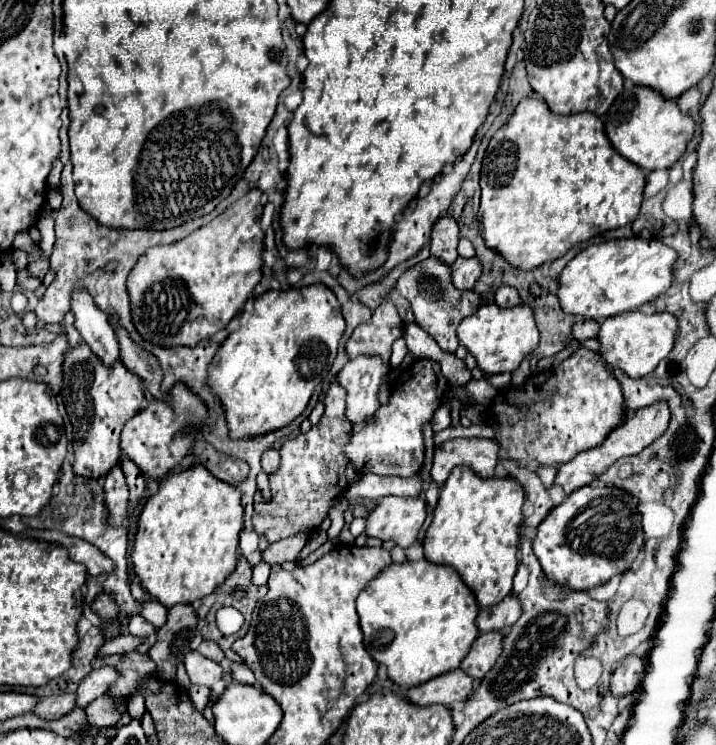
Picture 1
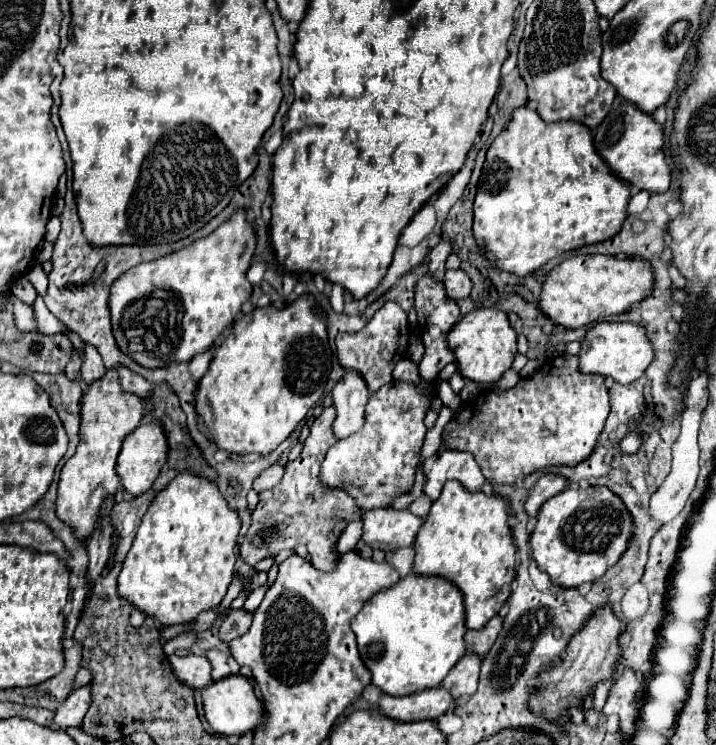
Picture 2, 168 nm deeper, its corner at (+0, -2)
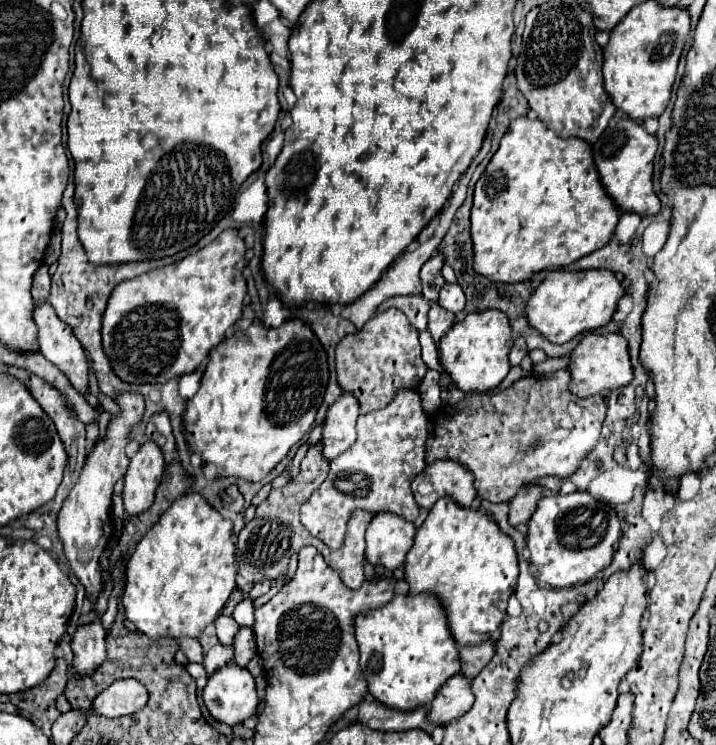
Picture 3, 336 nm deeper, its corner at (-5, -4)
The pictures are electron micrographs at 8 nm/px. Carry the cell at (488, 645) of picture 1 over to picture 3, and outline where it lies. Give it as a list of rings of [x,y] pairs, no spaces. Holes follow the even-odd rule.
[[[458,673],[440,687],[434,701],[430,703],[430,723],[446,725],[448,721],[464,715],[472,707],[472,703],[474,695],[470,689],[470,681],[466,681]]]

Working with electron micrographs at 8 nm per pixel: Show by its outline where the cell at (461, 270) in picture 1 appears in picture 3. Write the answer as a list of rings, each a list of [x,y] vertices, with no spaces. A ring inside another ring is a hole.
[[[444,283],[442,291],[440,291],[440,297],[438,297],[438,303],[440,303],[446,311],[458,313],[458,311],[464,309],[466,295],[462,293],[462,287],[460,287],[458,283]]]

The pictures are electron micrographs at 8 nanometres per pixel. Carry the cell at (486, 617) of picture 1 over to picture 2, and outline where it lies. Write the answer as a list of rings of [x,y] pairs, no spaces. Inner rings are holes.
[[[493,617],[485,629],[481,631],[467,631],[465,633],[465,645],[467,645],[467,653],[475,653],[479,657],[483,657],[495,643],[499,631],[503,627],[503,619],[501,617]]]

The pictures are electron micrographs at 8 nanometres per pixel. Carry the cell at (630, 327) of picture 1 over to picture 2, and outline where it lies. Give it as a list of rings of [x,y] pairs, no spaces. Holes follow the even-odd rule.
[[[595,323],[581,341],[579,371],[585,375],[611,377],[617,383],[637,381],[649,363],[653,361],[653,349],[645,335],[645,329],[637,323]]]

